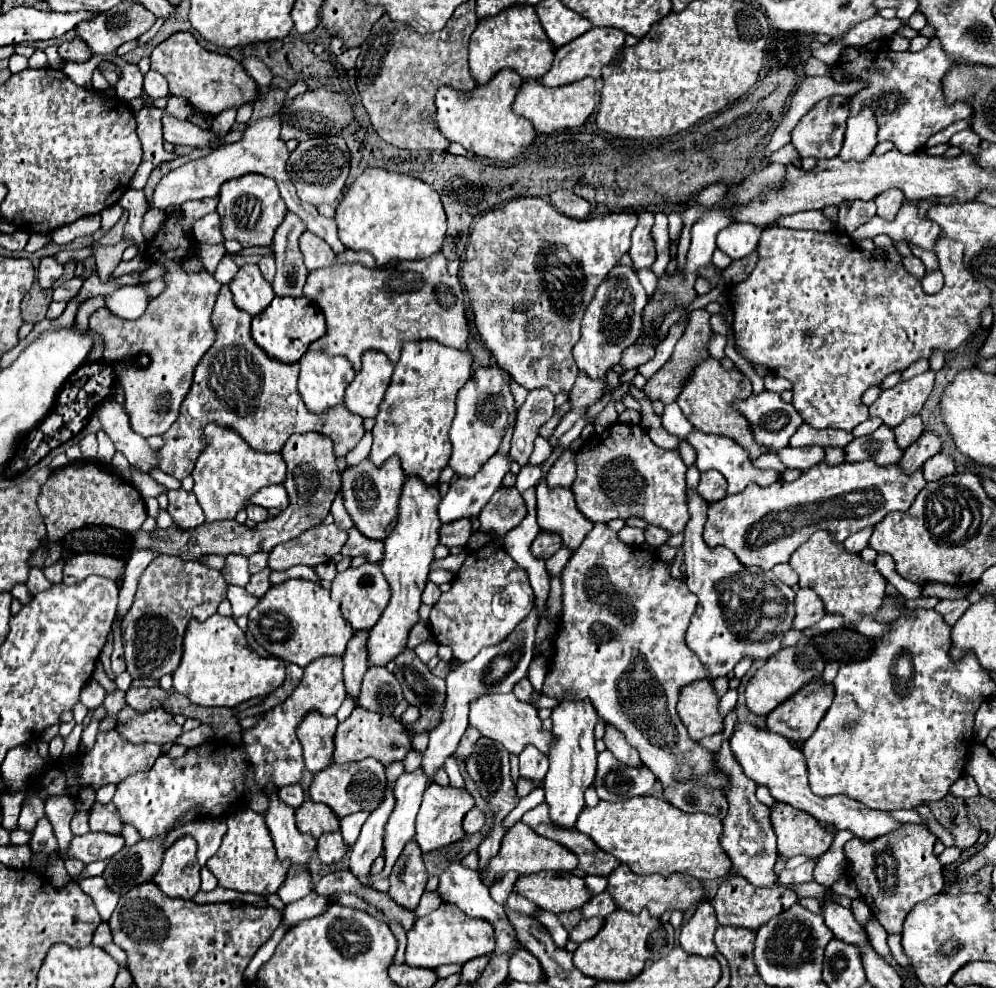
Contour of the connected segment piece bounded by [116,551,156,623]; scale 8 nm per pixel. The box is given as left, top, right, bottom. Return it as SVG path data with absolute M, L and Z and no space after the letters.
M136 551L130 561L126 563L126 571L124 571L124 579L122 579L122 587L120 587L120 599L118 599L118 611L116 611L116 619L118 623L124 619L124 615L128 613L128 607L132 605L134 593L136 593L136 585L140 575L144 573L144 569L150 565L150 561L156 557L154 551Z

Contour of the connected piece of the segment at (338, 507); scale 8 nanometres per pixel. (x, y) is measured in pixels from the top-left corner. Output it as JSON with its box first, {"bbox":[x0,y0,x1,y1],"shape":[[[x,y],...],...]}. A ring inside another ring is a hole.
{"bbox":[330,491,354,531],"shape":[[[338,491],[336,499],[334,499],[334,503],[332,503],[332,511],[330,511],[330,513],[334,515],[334,523],[336,523],[336,527],[340,527],[342,531],[348,531],[350,527],[354,527],[354,523],[352,523],[352,519],[350,519],[348,511],[344,509],[342,493],[340,493],[340,491]]]}

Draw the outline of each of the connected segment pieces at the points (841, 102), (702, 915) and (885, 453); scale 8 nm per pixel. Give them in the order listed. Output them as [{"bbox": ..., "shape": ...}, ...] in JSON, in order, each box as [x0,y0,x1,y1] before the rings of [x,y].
[{"bbox":[792,95,848,159],"shape":[[[834,95],[818,101],[814,109],[810,109],[800,123],[792,131],[792,145],[796,147],[798,155],[804,157],[814,157],[814,159],[832,159],[840,153],[842,141],[844,141],[844,129],[846,129],[846,119],[848,119],[848,97]]]},{"bbox":[680,901,718,957],"shape":[[[708,901],[700,903],[694,917],[682,927],[680,947],[686,953],[696,953],[696,955],[702,955],[702,957],[714,955],[716,947],[714,947],[712,939],[714,939],[716,927],[718,927],[718,923],[716,923],[714,907]]]},{"bbox":[844,425,902,465],"shape":[[[880,425],[872,435],[854,439],[844,447],[846,461],[864,461],[874,459],[878,465],[890,465],[898,463],[902,459],[900,447],[894,441],[894,431],[888,425]]]}]

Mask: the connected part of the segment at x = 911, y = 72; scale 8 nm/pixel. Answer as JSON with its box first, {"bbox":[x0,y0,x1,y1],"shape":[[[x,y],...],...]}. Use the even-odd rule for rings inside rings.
{"bbox":[840,39,972,153],"shape":[[[932,39],[922,51],[918,53],[895,52],[886,42],[875,41],[870,47],[846,47],[840,55],[840,65],[850,71],[852,79],[864,79],[868,81],[868,87],[850,97],[850,113],[858,113],[860,107],[866,103],[874,107],[878,117],[878,141],[892,141],[900,153],[916,153],[922,151],[926,141],[938,133],[940,129],[948,127],[950,123],[958,119],[970,119],[972,107],[968,103],[954,103],[946,105],[944,93],[942,93],[942,75],[946,75],[948,67],[954,65],[954,61],[948,57],[948,53],[940,47],[938,39]]]}

